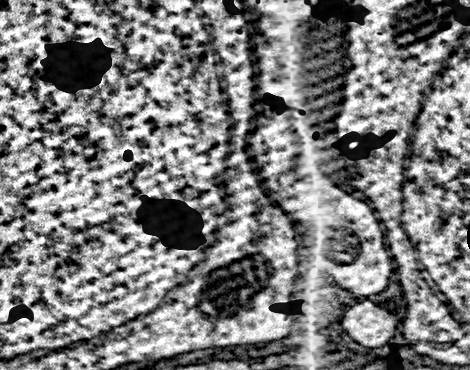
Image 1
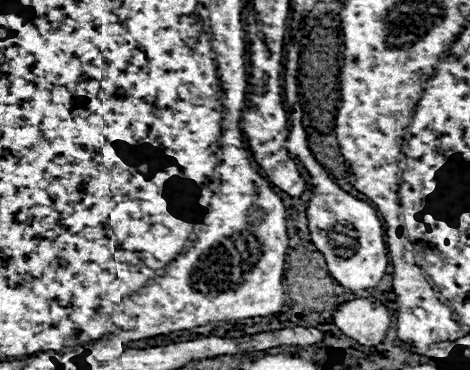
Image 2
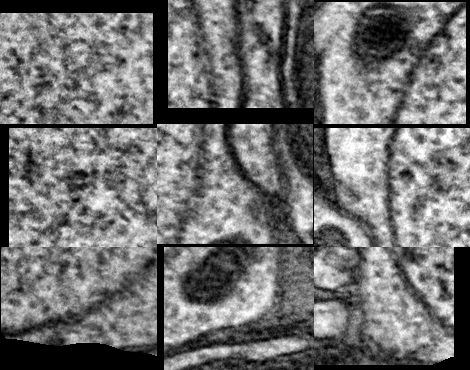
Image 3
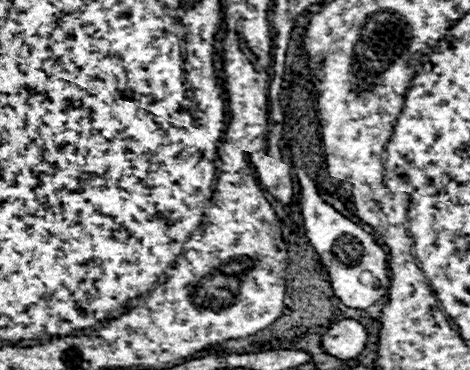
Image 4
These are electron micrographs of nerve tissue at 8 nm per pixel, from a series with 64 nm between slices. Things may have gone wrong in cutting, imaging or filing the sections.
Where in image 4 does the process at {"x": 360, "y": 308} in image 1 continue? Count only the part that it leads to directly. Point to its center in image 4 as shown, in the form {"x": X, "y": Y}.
{"x": 345, "y": 340}

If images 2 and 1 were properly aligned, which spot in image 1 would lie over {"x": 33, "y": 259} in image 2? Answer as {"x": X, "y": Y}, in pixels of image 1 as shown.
{"x": 33, "y": 254}

